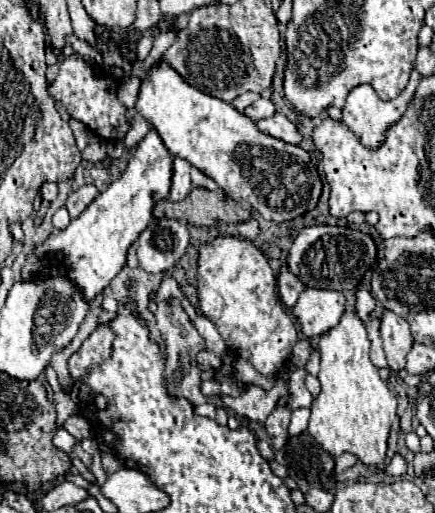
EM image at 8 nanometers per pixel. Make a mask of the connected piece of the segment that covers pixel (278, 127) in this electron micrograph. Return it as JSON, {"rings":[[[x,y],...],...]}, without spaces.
{"rings":[[[275,114],[275,116],[271,116],[271,118],[267,118],[267,120],[259,120],[259,122],[255,122],[255,124],[257,124],[257,128],[259,128],[261,132],[267,132],[267,134],[271,134],[271,136],[275,136],[275,138],[281,138],[283,142],[299,144],[299,142],[303,140],[303,136],[301,136],[301,132],[297,130],[297,126],[295,126],[285,114]]]}

